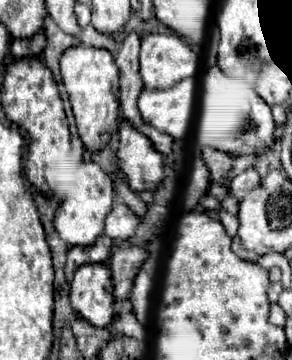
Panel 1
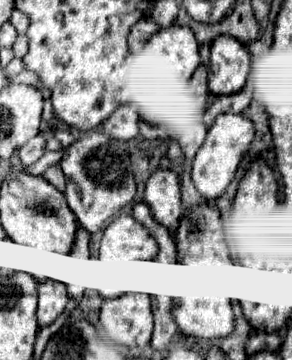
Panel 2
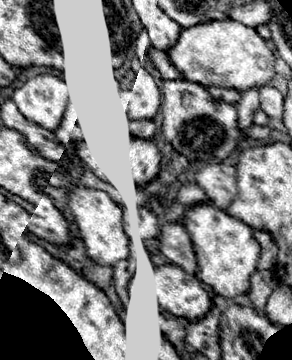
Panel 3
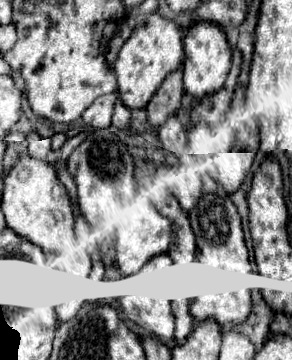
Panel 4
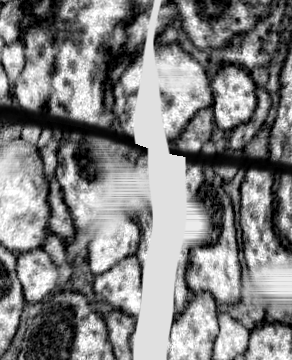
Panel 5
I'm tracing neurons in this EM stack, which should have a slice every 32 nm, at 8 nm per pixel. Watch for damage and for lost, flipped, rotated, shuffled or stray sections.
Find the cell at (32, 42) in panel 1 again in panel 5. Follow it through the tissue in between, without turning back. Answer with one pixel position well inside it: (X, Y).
(285, 312)

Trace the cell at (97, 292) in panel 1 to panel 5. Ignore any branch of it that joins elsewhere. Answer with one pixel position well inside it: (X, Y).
(234, 104)

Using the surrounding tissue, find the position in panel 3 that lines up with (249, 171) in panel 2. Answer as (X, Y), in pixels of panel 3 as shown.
(59, 226)

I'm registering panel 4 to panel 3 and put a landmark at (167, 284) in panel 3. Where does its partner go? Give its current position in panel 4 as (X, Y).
(207, 76)

